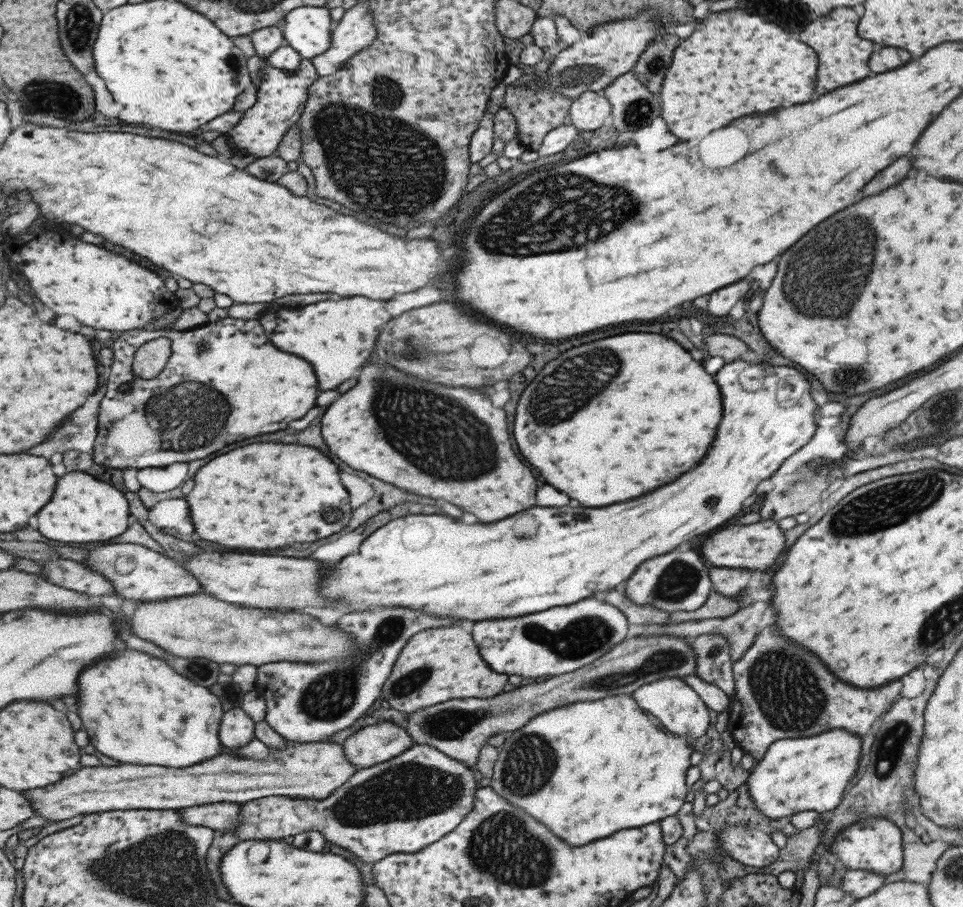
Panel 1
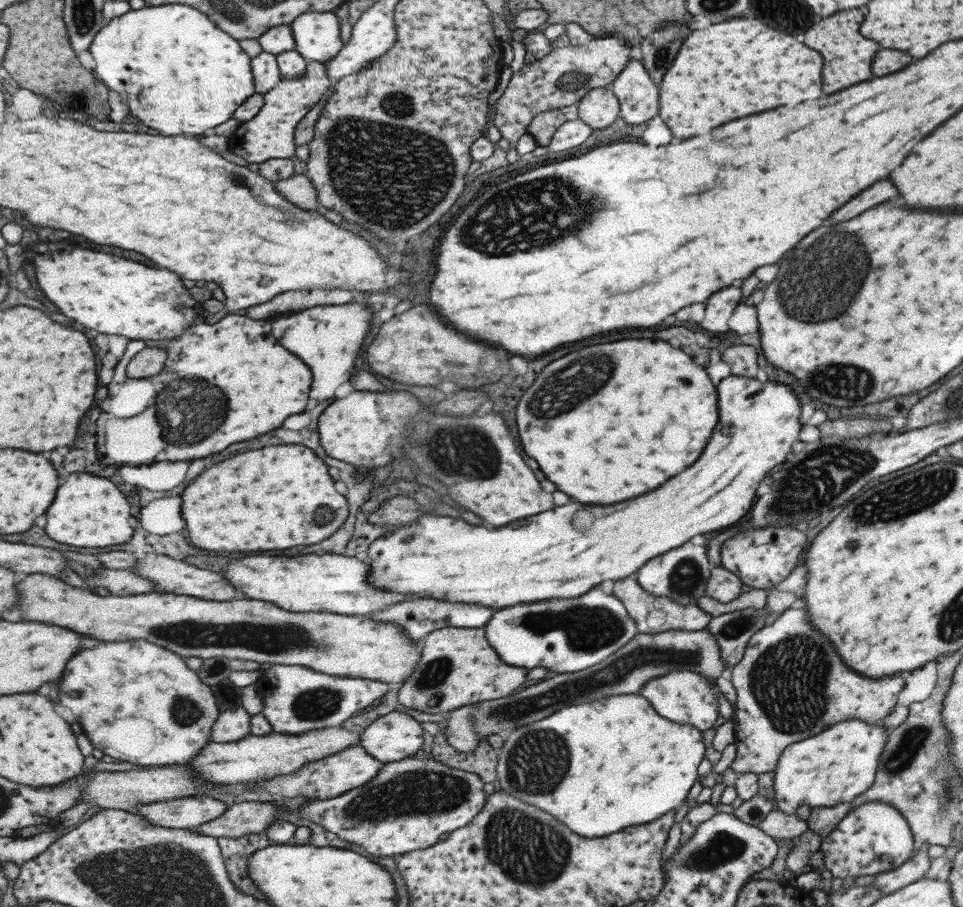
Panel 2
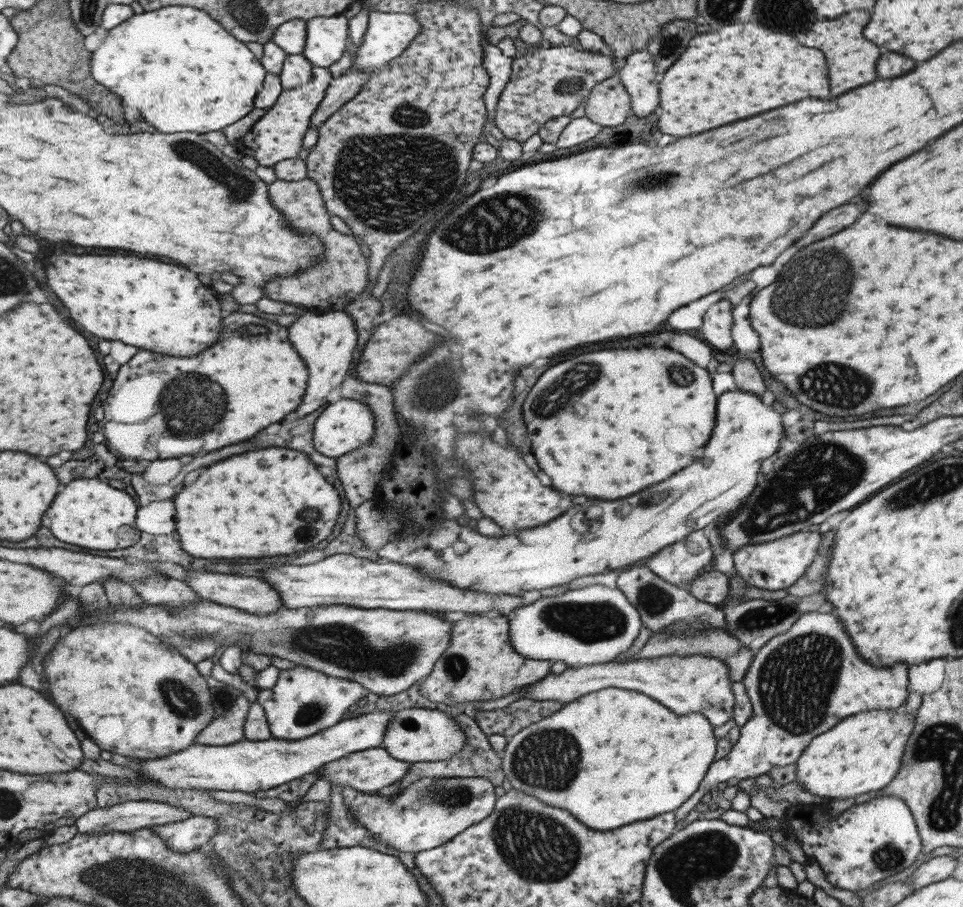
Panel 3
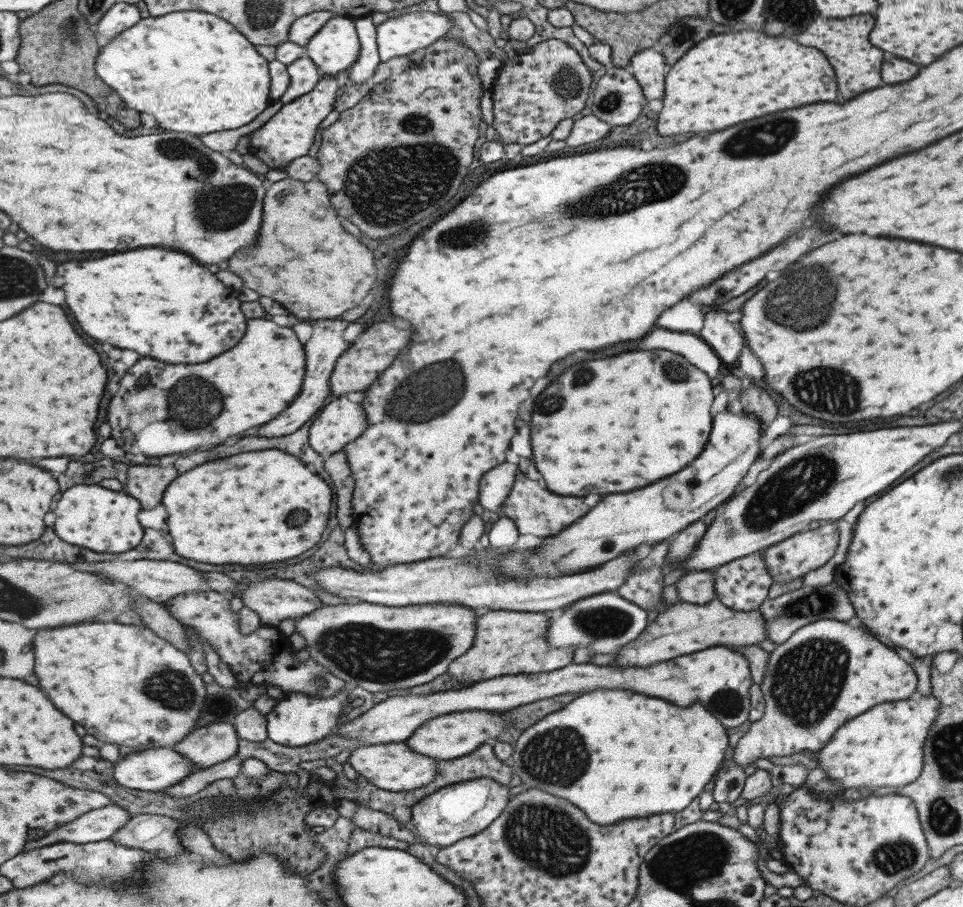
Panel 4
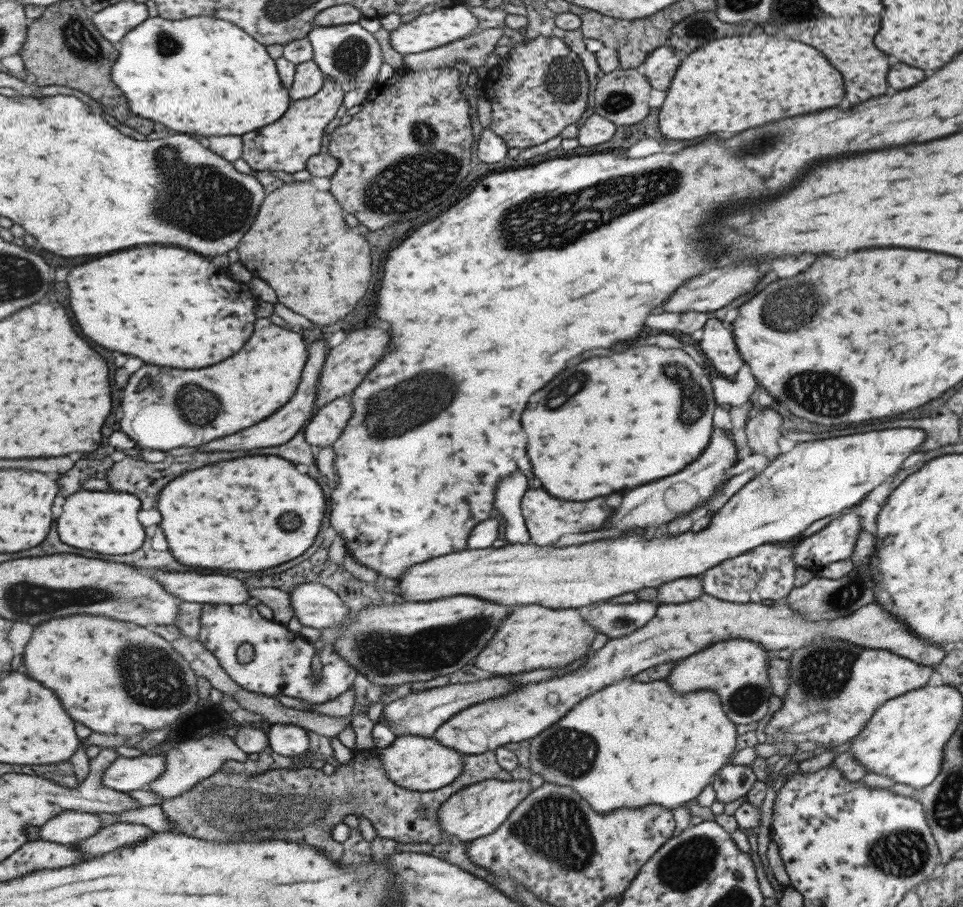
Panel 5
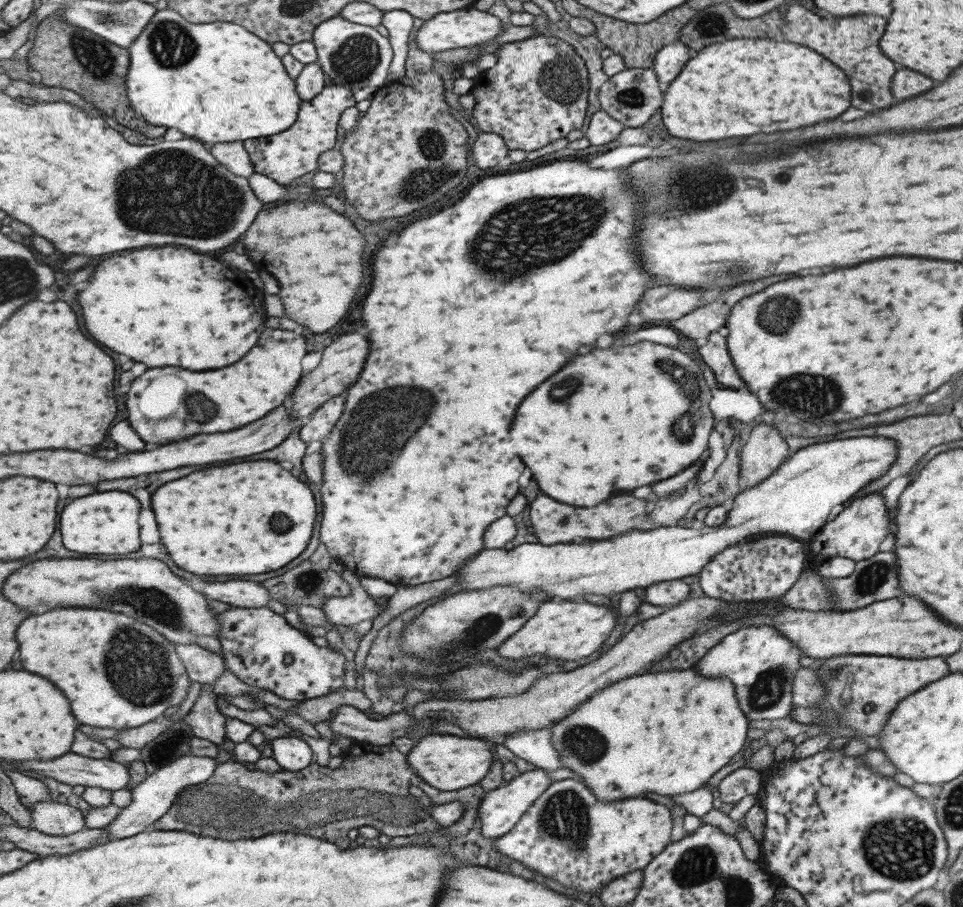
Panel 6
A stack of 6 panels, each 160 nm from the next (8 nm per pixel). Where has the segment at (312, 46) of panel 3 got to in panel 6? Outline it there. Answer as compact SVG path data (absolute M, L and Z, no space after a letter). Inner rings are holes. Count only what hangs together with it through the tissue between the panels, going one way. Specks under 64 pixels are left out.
M338 15L319 24L315 29L312 40L318 50L318 63L323 71L329 75L334 85L345 85L355 92L357 103L362 100L372 100L376 92L385 86L385 82L391 74L391 65L394 59L394 48L389 38L379 34L375 27L365 26L349 22L346 18Z

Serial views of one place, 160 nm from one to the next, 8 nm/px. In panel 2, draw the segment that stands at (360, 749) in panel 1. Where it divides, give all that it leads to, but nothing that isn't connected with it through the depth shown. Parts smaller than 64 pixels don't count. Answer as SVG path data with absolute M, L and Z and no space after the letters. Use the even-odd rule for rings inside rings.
M393 711L361 732L360 745L379 762L399 762L423 748L423 726L413 716Z

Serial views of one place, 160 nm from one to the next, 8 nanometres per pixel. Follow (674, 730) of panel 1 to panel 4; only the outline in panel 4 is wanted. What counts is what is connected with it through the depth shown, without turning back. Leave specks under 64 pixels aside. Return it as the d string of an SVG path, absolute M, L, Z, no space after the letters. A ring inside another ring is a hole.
M713 646L676 656L644 667L637 665L593 665L571 663L559 670L530 675L499 676L467 685L459 690L443 691L429 695L392 697L364 712L358 719L338 728L340 734L365 744L387 744L406 741L427 720L457 711L490 710L510 711L512 708L551 699L563 694L583 695L600 689L623 689L663 698L677 706L700 702L724 727L734 727L747 720L749 710L748 689L753 684L748 675L747 661L731 647Z

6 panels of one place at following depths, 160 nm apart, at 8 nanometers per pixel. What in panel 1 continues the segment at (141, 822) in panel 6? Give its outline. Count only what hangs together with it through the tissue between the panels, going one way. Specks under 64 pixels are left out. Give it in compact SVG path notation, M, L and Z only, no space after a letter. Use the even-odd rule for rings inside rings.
M243 708L229 709L221 728L222 744L229 748L241 748L256 739L256 722Z

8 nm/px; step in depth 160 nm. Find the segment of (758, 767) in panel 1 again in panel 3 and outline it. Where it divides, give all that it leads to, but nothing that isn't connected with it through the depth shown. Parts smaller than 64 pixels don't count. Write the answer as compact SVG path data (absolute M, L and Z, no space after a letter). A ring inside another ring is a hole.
M904 705L889 710L868 710L847 716L817 735L805 745L795 760L795 781L805 792L829 799L846 799L883 788L895 776L902 759L903 747L914 725L914 715L904 712Z

